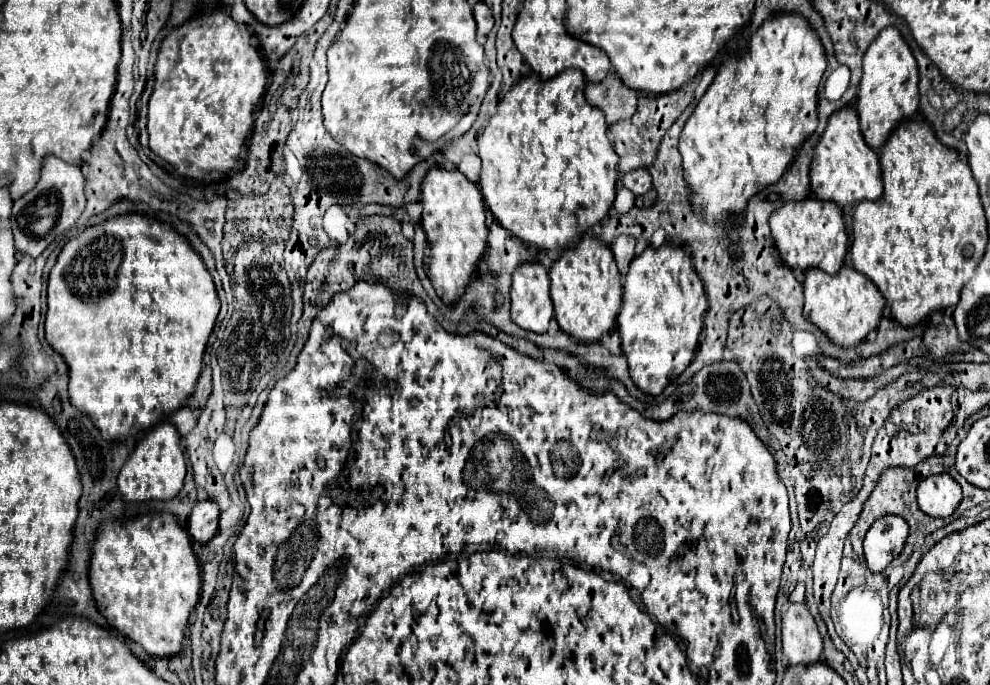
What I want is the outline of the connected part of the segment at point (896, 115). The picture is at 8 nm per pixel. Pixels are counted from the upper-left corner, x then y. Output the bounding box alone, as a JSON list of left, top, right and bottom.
[857,27,919,149]

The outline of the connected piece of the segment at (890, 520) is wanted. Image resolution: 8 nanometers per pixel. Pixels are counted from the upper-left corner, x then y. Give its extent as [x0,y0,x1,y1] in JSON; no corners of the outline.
[865,515,909,573]

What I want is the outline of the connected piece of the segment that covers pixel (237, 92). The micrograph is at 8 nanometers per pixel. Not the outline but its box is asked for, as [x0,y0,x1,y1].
[149,11,267,181]

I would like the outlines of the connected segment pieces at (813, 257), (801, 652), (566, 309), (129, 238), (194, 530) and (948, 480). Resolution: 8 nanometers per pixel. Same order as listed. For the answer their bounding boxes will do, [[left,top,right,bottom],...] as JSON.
[[769,199,849,275],[781,603,823,665],[549,233,623,343],[45,213,221,441],[189,501,221,545],[917,473,961,517]]

